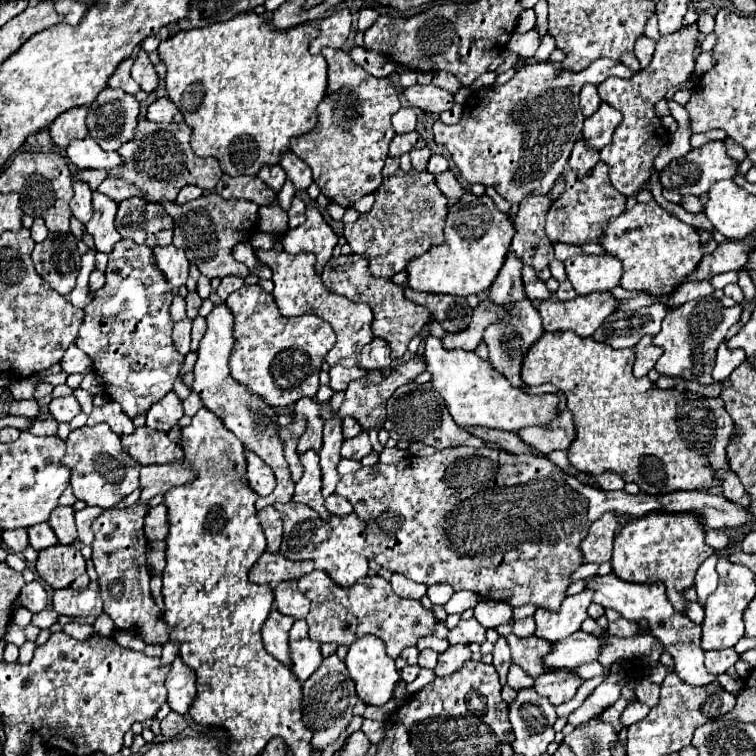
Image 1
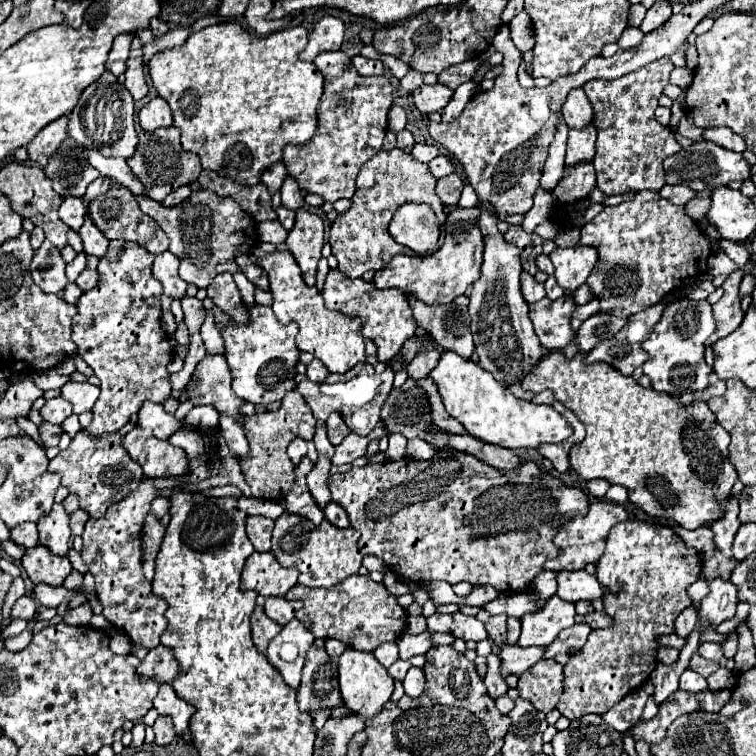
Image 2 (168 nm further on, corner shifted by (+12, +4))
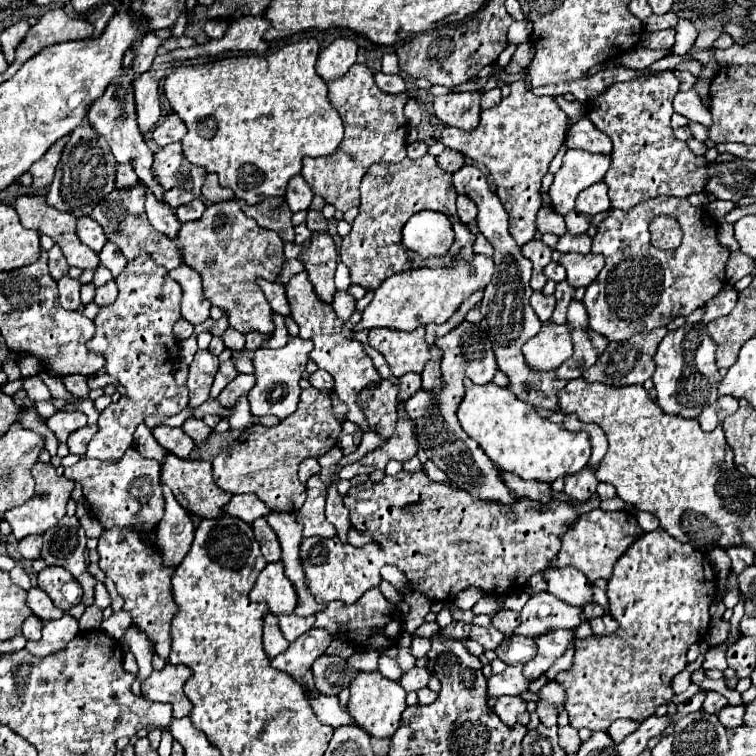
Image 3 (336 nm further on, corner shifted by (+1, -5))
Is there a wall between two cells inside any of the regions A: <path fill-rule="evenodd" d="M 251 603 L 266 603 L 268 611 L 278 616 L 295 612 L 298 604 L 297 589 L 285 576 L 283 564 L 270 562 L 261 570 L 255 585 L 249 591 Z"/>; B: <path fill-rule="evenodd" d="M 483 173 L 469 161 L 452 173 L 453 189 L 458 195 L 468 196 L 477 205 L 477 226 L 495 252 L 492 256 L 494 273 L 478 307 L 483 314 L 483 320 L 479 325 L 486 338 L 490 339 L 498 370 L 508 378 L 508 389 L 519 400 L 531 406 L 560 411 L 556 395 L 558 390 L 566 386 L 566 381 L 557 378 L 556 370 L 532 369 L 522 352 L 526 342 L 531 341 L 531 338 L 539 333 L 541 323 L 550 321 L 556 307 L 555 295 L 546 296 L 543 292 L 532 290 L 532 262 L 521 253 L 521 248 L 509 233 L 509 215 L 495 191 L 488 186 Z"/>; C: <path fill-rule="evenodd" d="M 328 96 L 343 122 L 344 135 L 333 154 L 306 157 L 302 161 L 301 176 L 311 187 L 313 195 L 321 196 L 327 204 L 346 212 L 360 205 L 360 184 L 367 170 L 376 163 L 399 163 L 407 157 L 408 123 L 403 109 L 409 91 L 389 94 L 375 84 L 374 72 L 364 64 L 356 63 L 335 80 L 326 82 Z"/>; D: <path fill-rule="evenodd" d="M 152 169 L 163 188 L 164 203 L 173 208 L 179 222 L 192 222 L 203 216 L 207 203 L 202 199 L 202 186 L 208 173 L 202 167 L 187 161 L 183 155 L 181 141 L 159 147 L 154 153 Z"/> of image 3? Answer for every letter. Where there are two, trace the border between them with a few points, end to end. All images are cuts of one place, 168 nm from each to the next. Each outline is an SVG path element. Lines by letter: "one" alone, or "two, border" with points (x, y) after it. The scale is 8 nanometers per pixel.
A: one
B: two, border (533, 291), (530, 295), (529, 303), (534, 313), (542, 322)
C: one
D: two, border (201, 199), (195, 198), (179, 205), (173, 210)

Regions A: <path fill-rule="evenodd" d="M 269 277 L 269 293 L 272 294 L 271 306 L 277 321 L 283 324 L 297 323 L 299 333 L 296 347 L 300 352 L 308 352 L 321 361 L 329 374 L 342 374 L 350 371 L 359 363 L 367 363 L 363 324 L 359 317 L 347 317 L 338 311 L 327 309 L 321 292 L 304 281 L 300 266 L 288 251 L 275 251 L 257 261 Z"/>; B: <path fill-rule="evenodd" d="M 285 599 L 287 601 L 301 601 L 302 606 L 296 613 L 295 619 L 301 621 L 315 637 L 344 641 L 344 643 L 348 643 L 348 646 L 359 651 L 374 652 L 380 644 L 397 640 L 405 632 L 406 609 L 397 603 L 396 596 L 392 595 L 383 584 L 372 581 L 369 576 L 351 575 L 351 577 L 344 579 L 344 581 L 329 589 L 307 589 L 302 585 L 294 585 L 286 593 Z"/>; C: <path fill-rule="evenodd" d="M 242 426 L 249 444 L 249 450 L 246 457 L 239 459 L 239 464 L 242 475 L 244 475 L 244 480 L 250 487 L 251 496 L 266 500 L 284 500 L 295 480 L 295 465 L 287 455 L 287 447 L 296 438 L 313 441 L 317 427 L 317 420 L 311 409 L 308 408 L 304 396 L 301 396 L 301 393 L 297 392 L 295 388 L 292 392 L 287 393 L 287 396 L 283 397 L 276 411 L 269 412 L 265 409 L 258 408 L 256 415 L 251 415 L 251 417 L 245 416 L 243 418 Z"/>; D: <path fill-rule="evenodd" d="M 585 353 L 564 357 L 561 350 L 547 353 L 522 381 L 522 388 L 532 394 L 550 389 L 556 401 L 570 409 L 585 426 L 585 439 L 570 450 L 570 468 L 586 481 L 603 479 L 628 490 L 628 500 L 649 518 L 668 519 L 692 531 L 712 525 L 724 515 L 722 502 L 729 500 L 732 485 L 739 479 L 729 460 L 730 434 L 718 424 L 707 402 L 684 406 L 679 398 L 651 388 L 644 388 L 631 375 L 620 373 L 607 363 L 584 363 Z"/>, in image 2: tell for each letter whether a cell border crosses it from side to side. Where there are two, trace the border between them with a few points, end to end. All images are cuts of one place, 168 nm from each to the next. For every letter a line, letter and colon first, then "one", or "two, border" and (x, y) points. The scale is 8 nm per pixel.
A: one
B: one
C: one
D: one

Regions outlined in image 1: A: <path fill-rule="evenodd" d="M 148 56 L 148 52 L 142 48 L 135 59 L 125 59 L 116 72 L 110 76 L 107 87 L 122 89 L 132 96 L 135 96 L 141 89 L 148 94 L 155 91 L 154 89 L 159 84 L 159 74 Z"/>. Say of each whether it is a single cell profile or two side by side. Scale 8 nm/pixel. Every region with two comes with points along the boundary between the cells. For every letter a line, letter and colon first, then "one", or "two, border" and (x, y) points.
A: two, border (133, 59), (130, 74), (141, 88)

